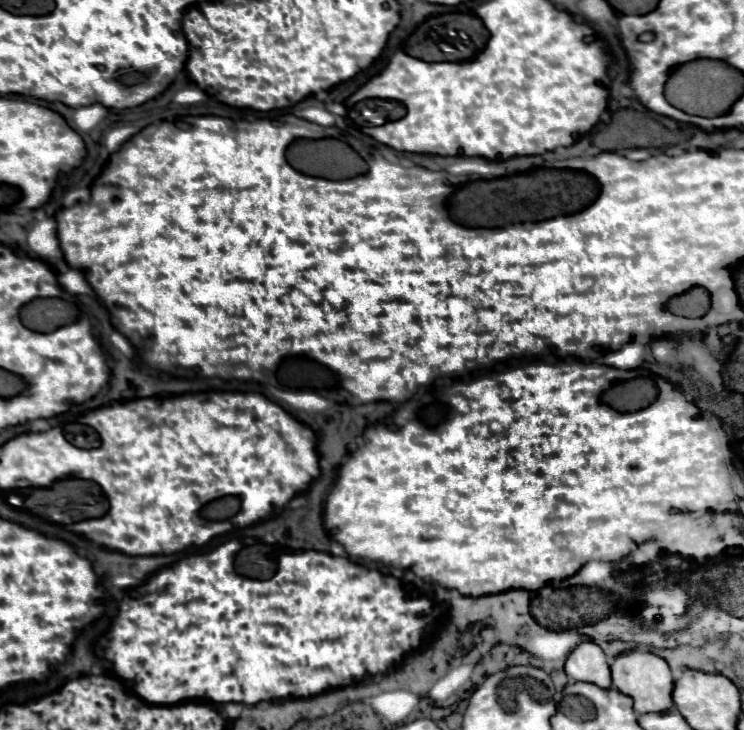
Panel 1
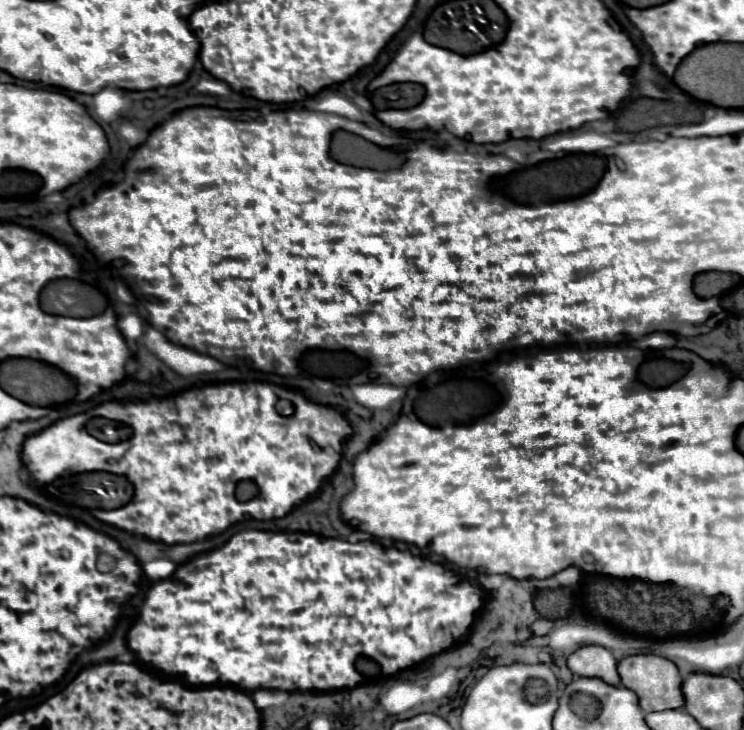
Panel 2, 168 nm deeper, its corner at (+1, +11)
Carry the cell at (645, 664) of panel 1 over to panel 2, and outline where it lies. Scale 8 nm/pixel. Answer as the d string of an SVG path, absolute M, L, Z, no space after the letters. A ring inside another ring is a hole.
M639 654L639 656L627 656L619 662L619 676L623 678L623 686L633 690L639 696L639 704L645 712L659 712L669 708L681 708L685 704L683 692L681 692L681 674L677 666L661 656L655 654Z

